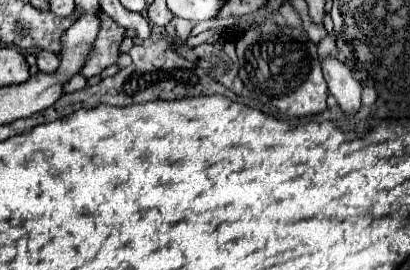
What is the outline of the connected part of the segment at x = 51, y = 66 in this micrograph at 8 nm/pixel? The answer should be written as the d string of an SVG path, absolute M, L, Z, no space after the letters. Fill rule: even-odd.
M40 51L40 53L38 53L38 69L40 69L40 71L52 73L58 63L60 63L60 59L58 59L56 53L50 53L50 51Z

